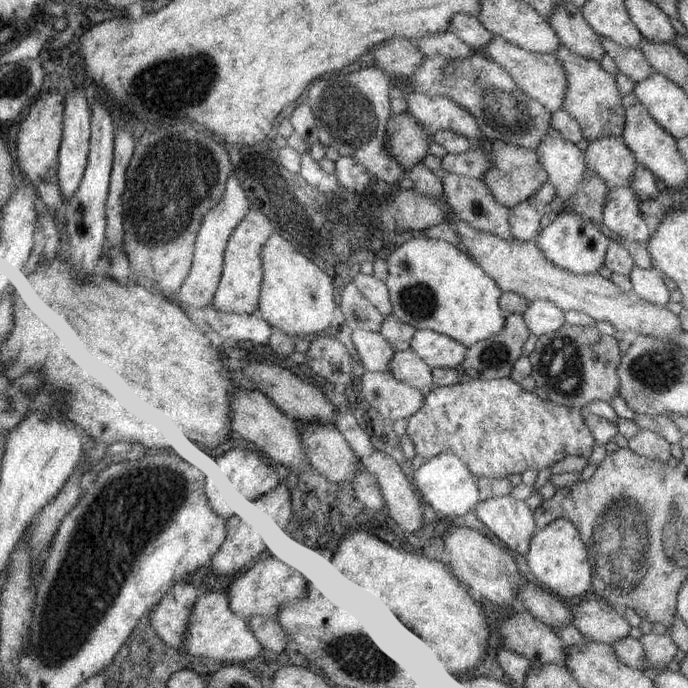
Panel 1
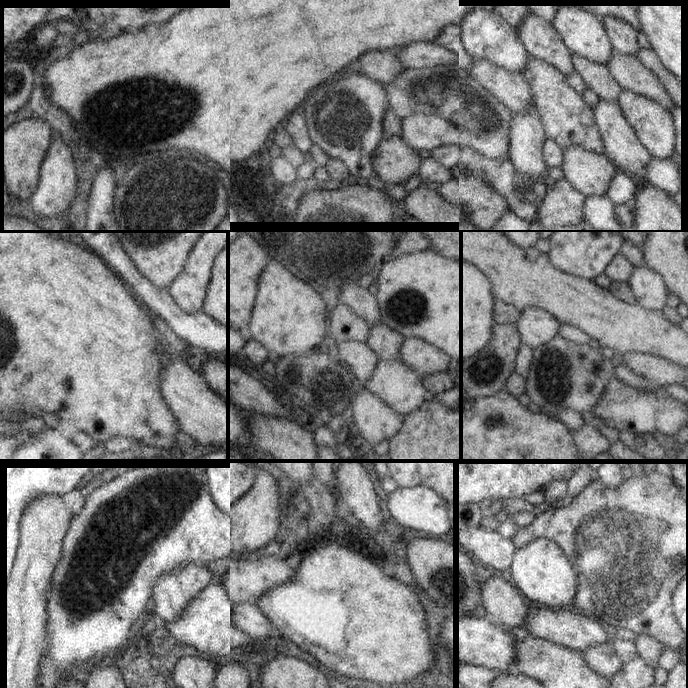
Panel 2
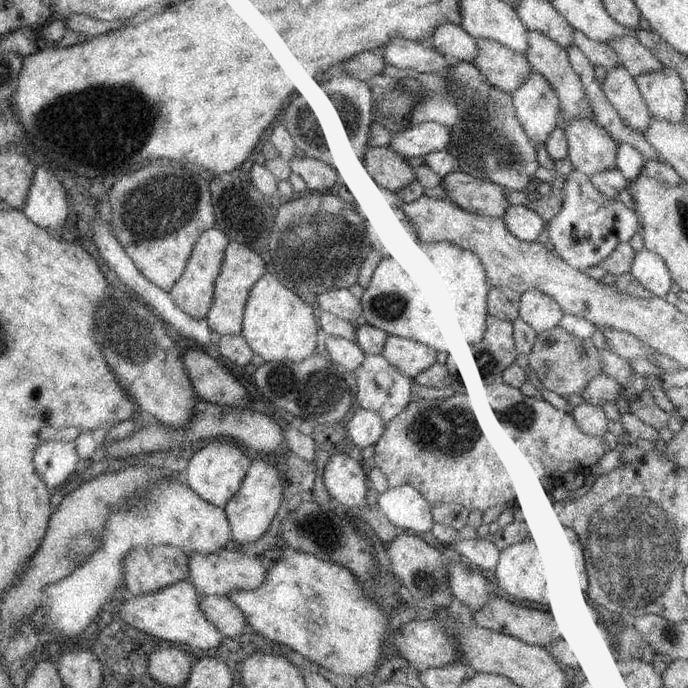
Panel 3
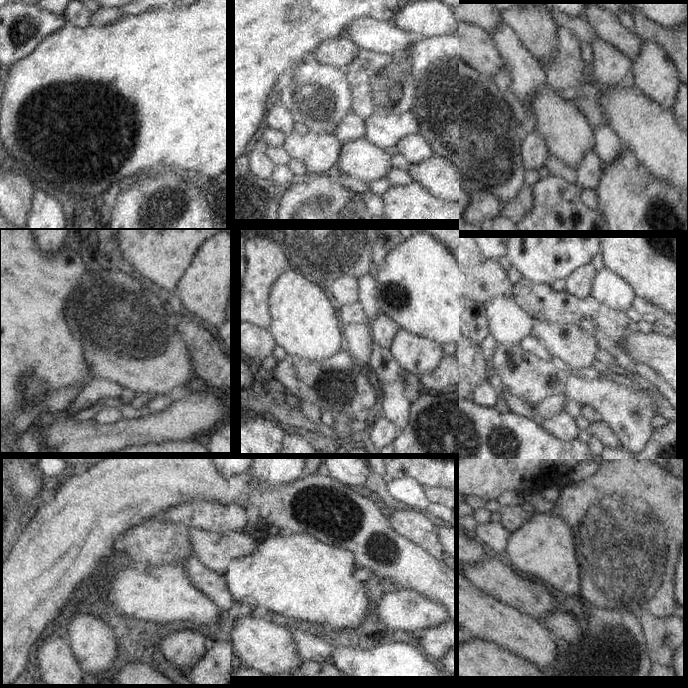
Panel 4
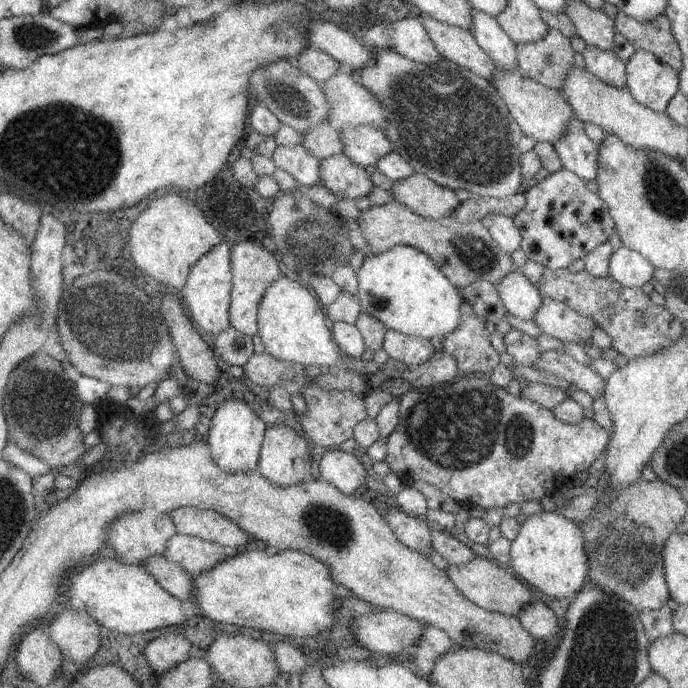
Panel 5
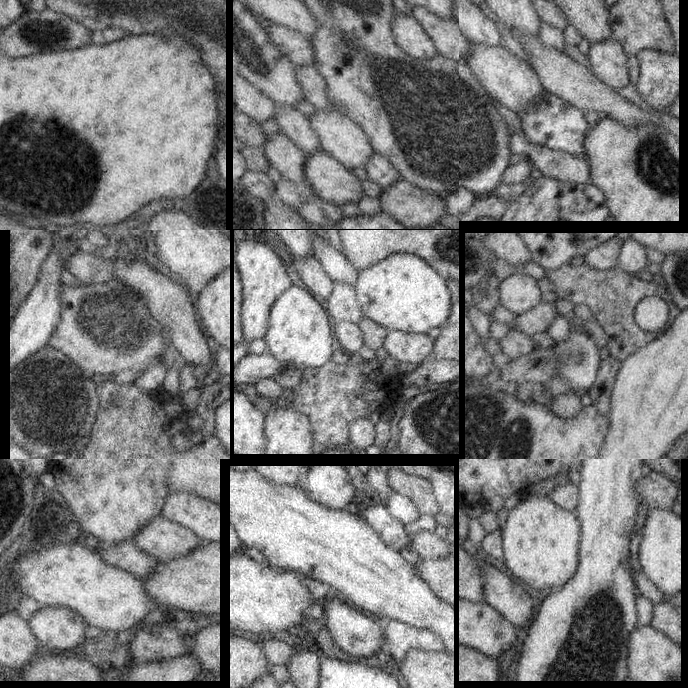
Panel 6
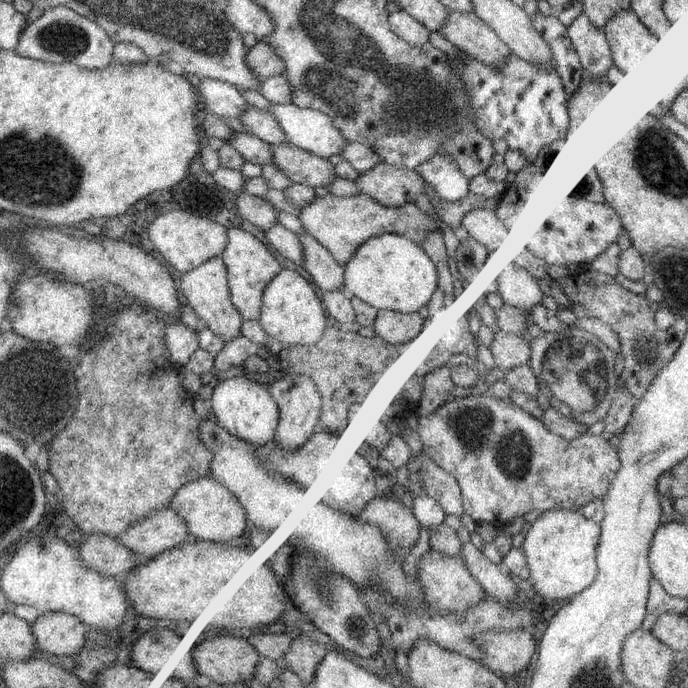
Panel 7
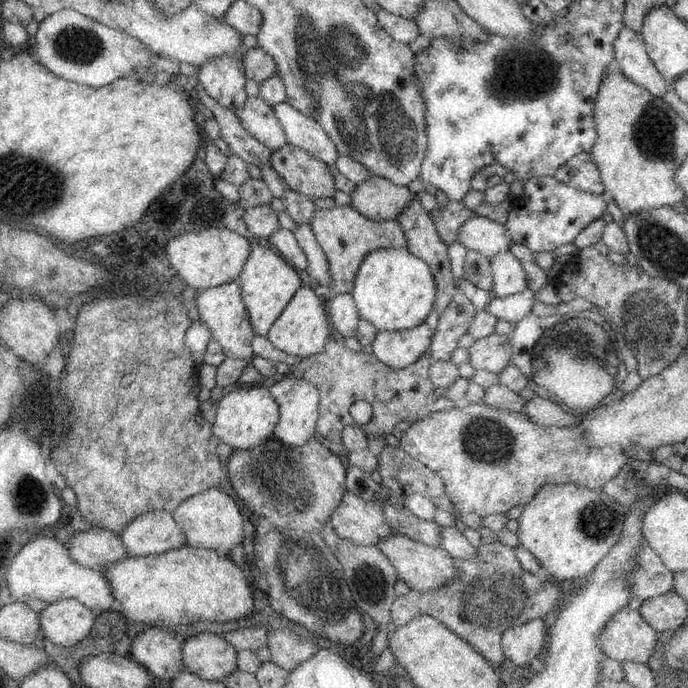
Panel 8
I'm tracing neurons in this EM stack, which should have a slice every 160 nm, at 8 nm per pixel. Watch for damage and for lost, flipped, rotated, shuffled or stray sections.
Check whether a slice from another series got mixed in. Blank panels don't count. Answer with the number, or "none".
none

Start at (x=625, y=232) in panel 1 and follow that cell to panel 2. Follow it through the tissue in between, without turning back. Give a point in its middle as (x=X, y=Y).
(x=598, y=211)

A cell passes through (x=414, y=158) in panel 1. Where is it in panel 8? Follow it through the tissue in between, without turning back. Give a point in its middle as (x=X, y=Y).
(x=301, y=171)

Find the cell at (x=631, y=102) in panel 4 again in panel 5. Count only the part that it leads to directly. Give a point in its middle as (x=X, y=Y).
(x=596, y=103)

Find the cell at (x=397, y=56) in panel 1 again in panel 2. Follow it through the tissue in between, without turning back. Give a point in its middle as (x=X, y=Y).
(x=381, y=66)

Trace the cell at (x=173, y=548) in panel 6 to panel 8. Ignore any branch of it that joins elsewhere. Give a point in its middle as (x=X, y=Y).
(x=156, y=532)

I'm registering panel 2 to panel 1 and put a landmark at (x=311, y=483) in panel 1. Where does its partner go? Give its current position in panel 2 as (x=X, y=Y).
(x=290, y=497)

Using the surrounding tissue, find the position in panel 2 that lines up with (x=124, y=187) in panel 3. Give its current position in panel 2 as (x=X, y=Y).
(x=134, y=191)

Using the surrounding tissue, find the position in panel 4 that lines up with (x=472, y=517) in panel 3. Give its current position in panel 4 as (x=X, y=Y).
(x=478, y=503)

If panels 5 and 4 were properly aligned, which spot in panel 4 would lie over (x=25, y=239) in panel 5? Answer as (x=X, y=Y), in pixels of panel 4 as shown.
(x=22, y=238)

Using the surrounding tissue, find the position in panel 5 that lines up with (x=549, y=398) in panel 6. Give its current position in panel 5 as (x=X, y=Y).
(x=546, y=400)

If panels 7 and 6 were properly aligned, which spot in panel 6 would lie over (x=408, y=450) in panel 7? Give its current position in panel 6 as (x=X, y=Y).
(x=394, y=446)

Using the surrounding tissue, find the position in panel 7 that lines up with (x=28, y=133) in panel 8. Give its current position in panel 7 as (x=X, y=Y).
(x=25, y=125)

